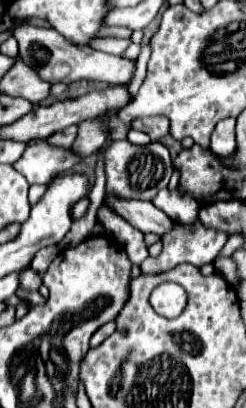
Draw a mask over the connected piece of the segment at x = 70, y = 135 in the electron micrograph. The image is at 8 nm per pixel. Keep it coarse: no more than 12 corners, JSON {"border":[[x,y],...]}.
{"border":[[76,127],[58,131],[46,139],[52,147],[70,149],[76,139]]}

